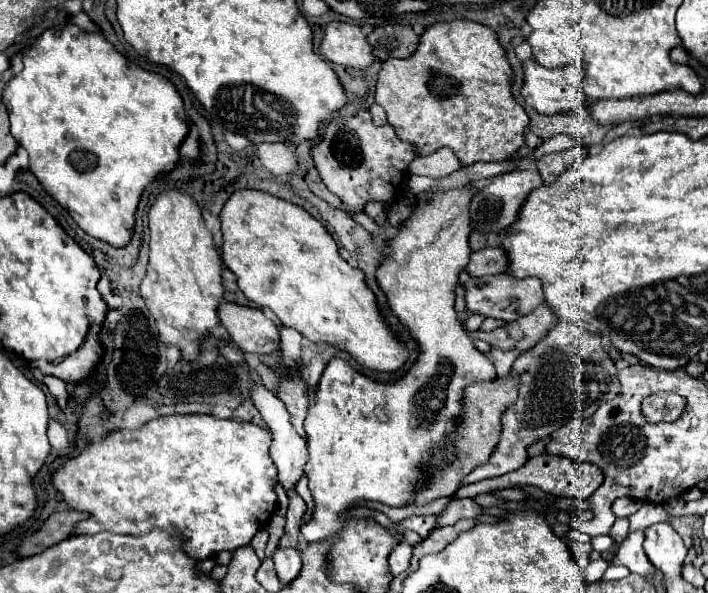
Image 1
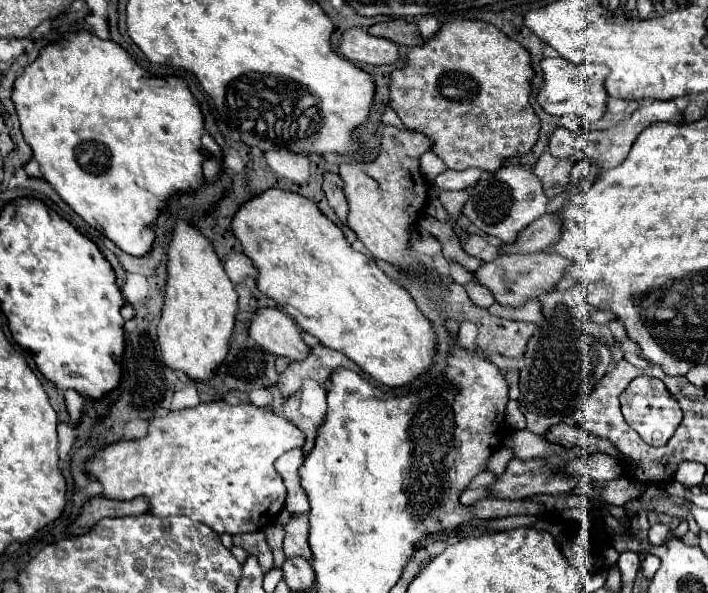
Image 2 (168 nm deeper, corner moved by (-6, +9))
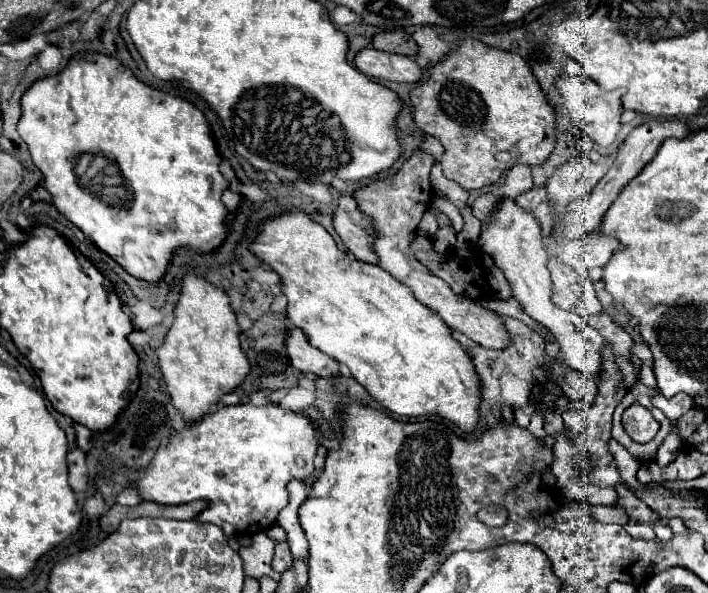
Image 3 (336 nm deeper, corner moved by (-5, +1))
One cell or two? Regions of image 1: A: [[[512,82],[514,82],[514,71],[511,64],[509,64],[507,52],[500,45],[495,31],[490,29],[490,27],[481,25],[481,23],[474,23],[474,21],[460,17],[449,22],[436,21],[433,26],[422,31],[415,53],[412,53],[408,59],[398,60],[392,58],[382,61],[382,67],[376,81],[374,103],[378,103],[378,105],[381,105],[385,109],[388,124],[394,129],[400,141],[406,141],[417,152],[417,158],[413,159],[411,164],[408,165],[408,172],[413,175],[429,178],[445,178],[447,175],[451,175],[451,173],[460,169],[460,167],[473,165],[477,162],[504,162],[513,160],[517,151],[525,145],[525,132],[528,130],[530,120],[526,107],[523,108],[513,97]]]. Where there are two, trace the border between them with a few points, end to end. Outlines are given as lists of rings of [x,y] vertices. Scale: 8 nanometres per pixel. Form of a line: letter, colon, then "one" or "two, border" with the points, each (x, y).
A: two, border (417, 156), (425, 156), (439, 148), (447, 147), (462, 165)

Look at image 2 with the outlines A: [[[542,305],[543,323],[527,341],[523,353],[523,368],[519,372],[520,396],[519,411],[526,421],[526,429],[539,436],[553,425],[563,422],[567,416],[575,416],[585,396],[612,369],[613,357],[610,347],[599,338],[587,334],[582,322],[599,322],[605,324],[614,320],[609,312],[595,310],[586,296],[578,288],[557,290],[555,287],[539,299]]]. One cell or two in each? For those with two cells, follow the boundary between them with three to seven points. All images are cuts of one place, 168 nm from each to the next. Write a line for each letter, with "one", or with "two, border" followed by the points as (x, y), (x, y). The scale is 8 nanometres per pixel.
A: one

